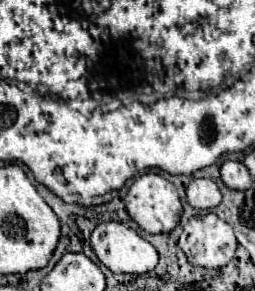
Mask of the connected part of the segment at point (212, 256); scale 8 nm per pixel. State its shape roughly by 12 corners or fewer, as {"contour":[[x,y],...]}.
{"contour":[[209,213],[189,219],[179,247],[189,263],[219,269],[237,239]]}

